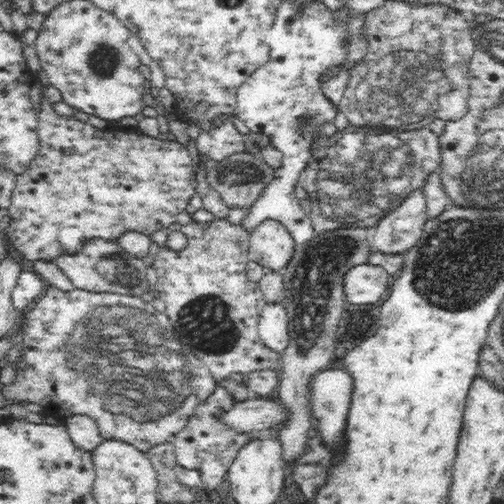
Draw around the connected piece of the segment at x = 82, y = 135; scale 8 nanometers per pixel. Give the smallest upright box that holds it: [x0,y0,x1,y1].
[5,100,197,261]

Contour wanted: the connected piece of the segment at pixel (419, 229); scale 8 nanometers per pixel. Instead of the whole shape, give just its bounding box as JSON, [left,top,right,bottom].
[370,189,428,256]

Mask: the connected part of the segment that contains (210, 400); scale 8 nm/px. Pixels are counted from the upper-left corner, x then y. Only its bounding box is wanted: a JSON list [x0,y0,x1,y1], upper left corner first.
[171,386,262,489]

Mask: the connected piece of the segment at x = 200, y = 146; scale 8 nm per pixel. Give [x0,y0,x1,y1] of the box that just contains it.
[195,118,244,163]

